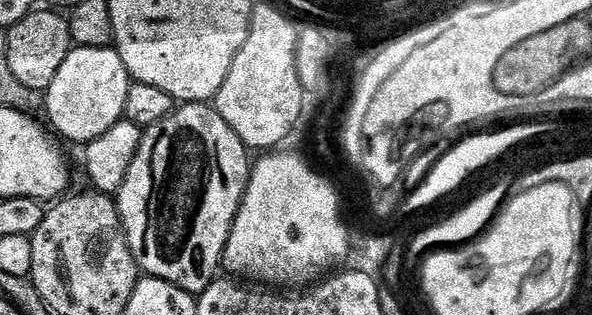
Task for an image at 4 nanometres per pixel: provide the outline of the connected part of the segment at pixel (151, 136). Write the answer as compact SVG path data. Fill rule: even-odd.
M202 103L202 119L196 119L196 127L188 119L172 131L174 114L147 126L141 132L134 163L130 163L130 171L126 171L126 179L122 179L122 187L114 195L120 219L126 223L128 245L141 270L166 283L170 279L180 283L176 277L217 280L228 242L220 243L220 221L230 223L230 219L236 218L248 184L248 177L242 177L236 187L226 183L226 147L216 149L216 141L208 141L216 139L214 131L220 131L214 129L214 121L210 121L208 129L206 113L212 108L211 104ZM212 173L218 173L218 191L212 191Z

